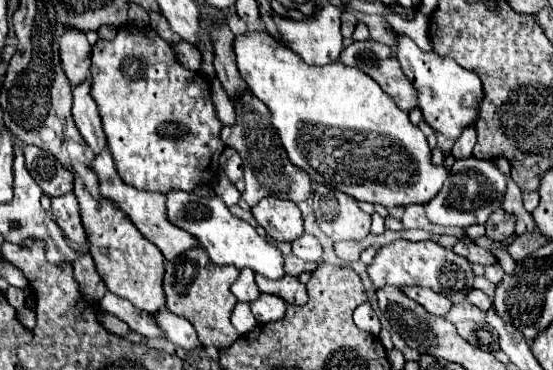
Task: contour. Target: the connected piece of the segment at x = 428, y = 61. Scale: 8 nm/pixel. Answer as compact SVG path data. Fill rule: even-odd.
M397 34L397 58L403 72L413 82L419 94L419 110L423 112L425 122L437 132L451 140L457 140L463 134L463 128L475 126L479 118L479 100L483 98L483 86L475 72L455 64L451 58L441 58L435 52L423 52L413 40L403 34Z

